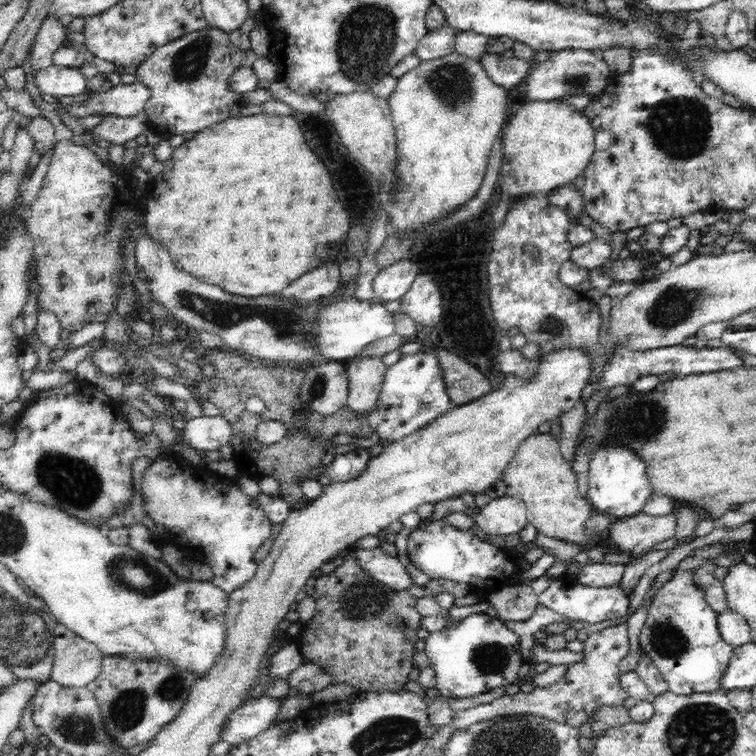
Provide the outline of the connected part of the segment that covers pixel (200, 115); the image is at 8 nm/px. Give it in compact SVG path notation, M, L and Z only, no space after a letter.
M207 27L204 30L190 32L188 35L182 36L178 40L173 40L171 43L157 48L157 50L146 60L146 62L140 66L140 68L136 68L136 71L133 73L136 77L136 82L145 84L151 90L151 97L146 101L143 110L146 113L146 116L149 116L151 129L163 138L163 140L169 140L173 136L183 135L186 133L200 133L206 128L212 127L214 124L224 122L224 120L228 120L233 116L240 115L240 110L242 110L242 106L244 106L245 102L242 100L242 95L240 93L232 92L232 90L230 90L229 80L230 76L232 76L238 68L243 66L244 54L245 52L242 48L237 47L230 41L228 33L214 27Z

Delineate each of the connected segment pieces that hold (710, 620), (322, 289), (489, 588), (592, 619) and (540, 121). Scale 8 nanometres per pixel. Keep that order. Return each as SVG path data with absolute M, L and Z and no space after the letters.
M698 550L678 563L674 575L658 589L639 635L644 654L656 665L669 691L677 695L718 691L722 674L726 672L735 649L724 642L719 633L718 614L708 606L706 590L693 579L705 556Z
M328 262L302 274L296 282L284 288L280 294L286 299L293 298L299 301L318 301L324 296L331 296L340 284L340 264Z
M444 519L420 520L415 529L408 536L407 556L430 579L446 578L464 582L473 586L478 595L487 596L508 584L519 571L505 552L492 546L488 541L480 540L470 530L457 530Z
M564 574L554 579L548 588L538 594L539 605L566 617L567 619L596 624L622 618L629 611L629 597L622 590L621 582L616 586L592 588L578 581L572 574Z
M526 101L510 116L502 138L503 158L498 186L510 197L548 193L582 176L595 152L590 119L567 101Z

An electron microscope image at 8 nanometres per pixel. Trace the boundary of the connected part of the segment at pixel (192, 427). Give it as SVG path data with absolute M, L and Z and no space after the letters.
M203 415L190 417L182 432L181 442L203 453L208 450L218 450L226 444L230 445L232 438L234 438L234 429L226 417Z

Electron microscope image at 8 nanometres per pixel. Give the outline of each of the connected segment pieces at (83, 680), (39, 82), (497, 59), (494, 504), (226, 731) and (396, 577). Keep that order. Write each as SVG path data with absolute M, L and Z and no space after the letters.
M62 624L53 628L55 659L50 679L66 687L87 687L101 672L102 651Z
M50 66L36 71L35 85L42 94L50 96L78 96L88 86L88 81L79 68L63 68Z
M482 54L479 64L488 73L490 80L510 91L523 80L528 78L532 70L534 58L521 60L518 58L505 58L502 55Z
M502 497L490 500L480 514L473 515L477 525L488 535L517 534L528 524L527 508L522 500Z
M266 695L260 698L249 697L228 716L224 728L220 730L220 740L232 744L240 744L254 738L259 732L264 732L276 720L282 699L270 698Z
M380 547L372 550L355 549L355 552L356 564L363 576L370 576L394 590L407 590L413 585L408 570L398 556L389 556Z

